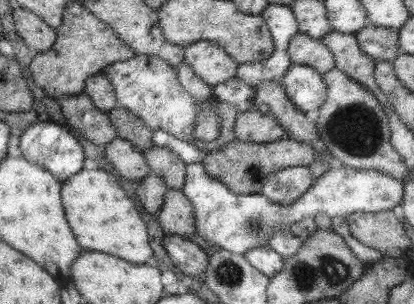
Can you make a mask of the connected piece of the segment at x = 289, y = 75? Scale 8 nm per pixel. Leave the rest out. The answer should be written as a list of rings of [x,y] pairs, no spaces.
[[[291,63],[279,83],[298,111],[316,110],[324,103],[325,84],[321,75],[310,66]]]

